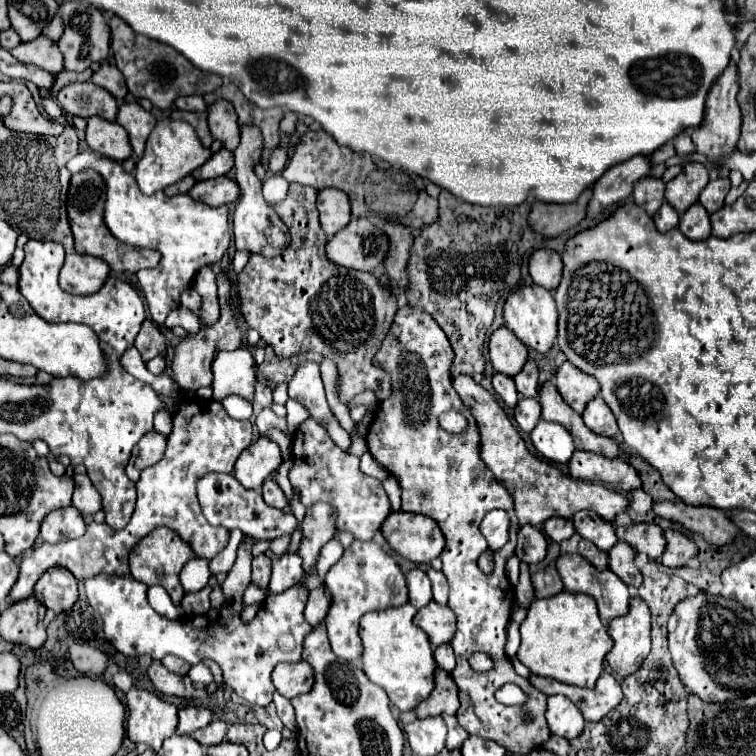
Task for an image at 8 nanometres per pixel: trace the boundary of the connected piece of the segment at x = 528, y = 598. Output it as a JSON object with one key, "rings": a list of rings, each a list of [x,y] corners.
{"rings":[[[520,564],[520,580],[516,584],[516,604],[518,608],[526,608],[532,600],[534,600],[534,590],[532,590],[528,566]]]}

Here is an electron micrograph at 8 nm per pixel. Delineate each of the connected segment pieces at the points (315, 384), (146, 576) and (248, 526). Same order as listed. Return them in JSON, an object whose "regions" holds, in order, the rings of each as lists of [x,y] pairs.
{"regions":[[[[304,362],[302,366],[298,366],[296,374],[288,382],[288,396],[306,406],[310,418],[314,418],[340,448],[346,450],[350,446],[350,434],[338,424],[336,416],[328,408],[316,362]]],[[[158,526],[156,530],[152,530],[146,538],[142,538],[132,548],[132,554],[130,554],[130,574],[136,580],[140,580],[140,582],[144,582],[148,586],[152,586],[152,584],[162,586],[170,594],[172,602],[176,606],[180,606],[184,597],[184,590],[180,586],[180,582],[178,582],[178,574],[180,574],[182,566],[188,560],[192,560],[192,556],[194,556],[194,550],[188,546],[188,542],[182,542],[180,534],[176,534],[176,532],[172,532],[172,530],[164,528],[164,526]]],[[[206,474],[198,480],[196,488],[202,512],[212,526],[222,526],[230,532],[240,530],[244,536],[252,536],[256,540],[270,540],[282,534],[292,534],[298,526],[292,514],[268,506],[262,500],[260,490],[246,490],[244,486],[240,486],[240,482],[236,482],[232,474]]]]}

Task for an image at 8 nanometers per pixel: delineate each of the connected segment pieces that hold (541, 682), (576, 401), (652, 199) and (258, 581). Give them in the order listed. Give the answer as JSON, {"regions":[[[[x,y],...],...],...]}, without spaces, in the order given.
{"regions":[[[[608,672],[600,674],[600,678],[596,682],[596,688],[568,686],[568,684],[556,682],[554,678],[542,678],[538,674],[530,674],[528,680],[534,688],[544,692],[546,696],[562,694],[562,696],[570,698],[588,722],[600,722],[622,700],[620,684]]],[[[568,360],[556,368],[554,372],[556,378],[556,388],[560,392],[560,396],[568,402],[568,406],[572,406],[578,414],[584,412],[584,406],[598,394],[600,386],[598,382],[580,372],[576,366],[572,366]]],[[[646,176],[646,178],[640,178],[636,184],[634,184],[634,202],[638,206],[642,206],[646,210],[646,214],[654,216],[654,212],[662,206],[664,202],[664,180],[662,178],[652,178],[652,176]]],[[[264,554],[256,556],[256,558],[252,560],[252,580],[250,580],[250,582],[256,584],[258,588],[266,590],[268,578],[270,578],[270,570],[272,570],[272,562],[270,562]]]]}

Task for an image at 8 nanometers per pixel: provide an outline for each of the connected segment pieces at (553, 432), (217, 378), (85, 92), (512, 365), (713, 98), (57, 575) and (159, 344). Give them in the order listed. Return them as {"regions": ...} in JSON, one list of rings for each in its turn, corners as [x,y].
{"regions":[[[[540,420],[536,424],[536,428],[530,432],[530,440],[538,454],[554,464],[566,464],[574,452],[574,442],[568,430],[564,430],[564,426],[560,424],[552,424],[546,420]]],[[[246,348],[232,352],[220,350],[212,364],[214,382],[212,382],[212,400],[220,402],[228,394],[240,394],[246,400],[252,400],[256,384],[254,358]]],[[[92,82],[68,84],[58,92],[56,100],[68,114],[80,118],[102,116],[106,120],[114,120],[118,112],[118,102],[114,104],[112,94]]],[[[506,326],[492,332],[488,352],[492,368],[506,376],[514,376],[516,372],[520,372],[528,358],[528,348],[520,340],[516,340]]],[[[730,60],[728,68],[714,80],[708,96],[706,96],[706,108],[704,108],[704,120],[698,128],[690,130],[690,136],[698,148],[698,152],[706,154],[710,160],[718,160],[720,156],[728,156],[726,152],[732,152],[736,148],[740,126],[742,126],[742,114],[736,102],[738,94],[738,66],[736,60]]],[[[56,566],[42,574],[34,586],[34,592],[46,608],[52,608],[58,614],[72,608],[78,600],[78,580],[72,578],[70,570]]],[[[146,318],[142,322],[134,346],[142,354],[144,362],[148,362],[150,358],[154,358],[158,354],[166,354],[166,338],[150,318]]]]}

